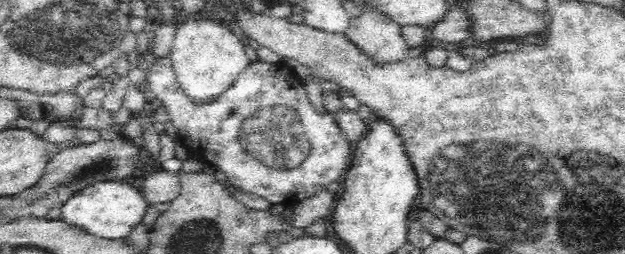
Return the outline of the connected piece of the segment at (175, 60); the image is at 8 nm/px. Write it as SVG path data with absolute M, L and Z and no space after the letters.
M196 16L176 25L175 41L168 57L177 85L197 107L210 106L233 85L250 62L244 52L244 45L228 27L207 20L199 21Z

